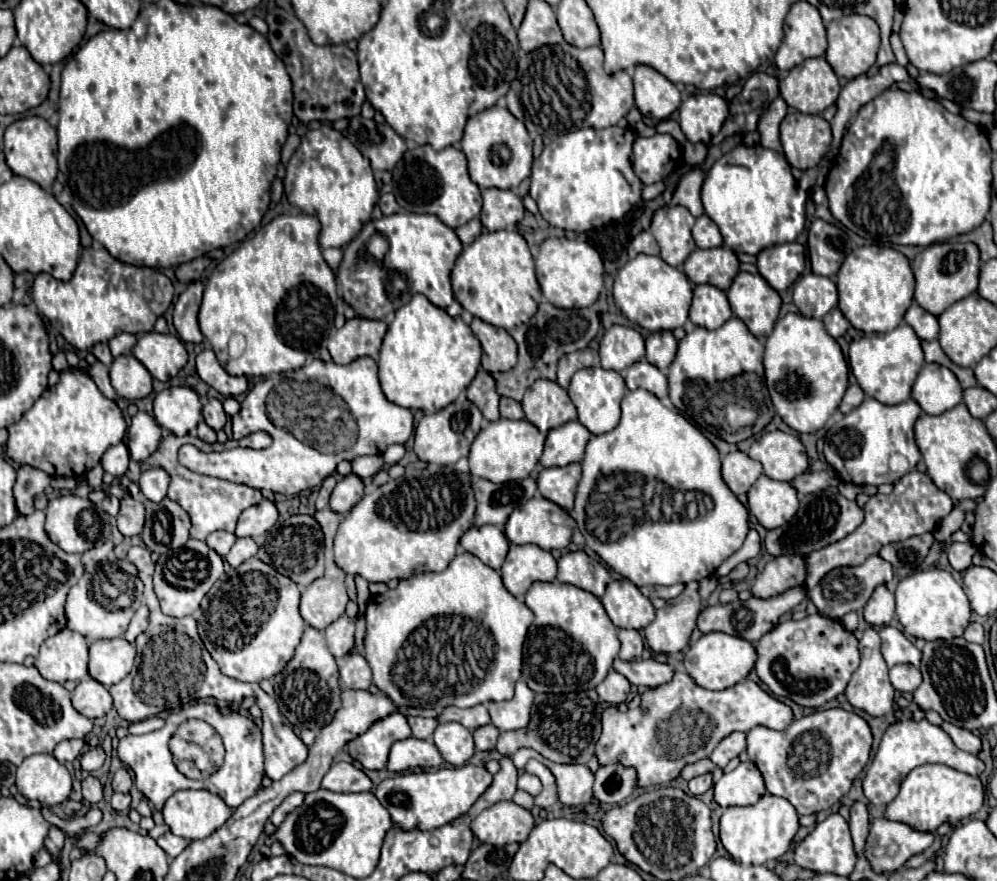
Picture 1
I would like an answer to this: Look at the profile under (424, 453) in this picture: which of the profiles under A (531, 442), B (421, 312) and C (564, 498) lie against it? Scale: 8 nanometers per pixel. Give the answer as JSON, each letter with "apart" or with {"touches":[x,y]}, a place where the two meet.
{"A":{"touches":[474,439]},"B":{"touches":[443,406]},"C":"apart"}

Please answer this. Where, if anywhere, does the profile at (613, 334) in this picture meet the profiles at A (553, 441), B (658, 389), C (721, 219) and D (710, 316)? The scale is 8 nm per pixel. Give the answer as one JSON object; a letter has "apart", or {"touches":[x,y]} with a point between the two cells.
{"A":"apart","B":{"touches":[633,364]},"C":"apart","D":"apart"}

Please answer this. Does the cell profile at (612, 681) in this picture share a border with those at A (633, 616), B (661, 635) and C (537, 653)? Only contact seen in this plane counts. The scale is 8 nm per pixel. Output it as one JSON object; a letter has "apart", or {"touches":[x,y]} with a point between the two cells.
{"A":"apart","B":"apart","C":{"touches":[604,678]}}

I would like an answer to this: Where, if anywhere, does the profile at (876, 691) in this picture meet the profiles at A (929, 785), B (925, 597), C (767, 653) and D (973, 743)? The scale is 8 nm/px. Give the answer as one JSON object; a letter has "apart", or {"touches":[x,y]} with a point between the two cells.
{"A":"apart","B":"apart","C":{"touches":[855,670]},"D":"apart"}

